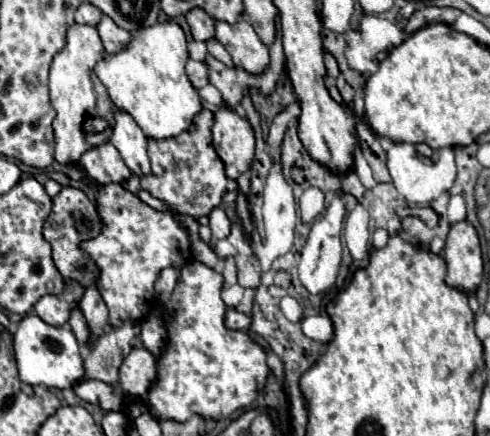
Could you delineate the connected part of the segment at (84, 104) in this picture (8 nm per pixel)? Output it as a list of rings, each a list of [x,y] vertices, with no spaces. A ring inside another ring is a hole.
[[[74,23],[72,27],[68,27],[66,45],[52,59],[52,65],[50,65],[50,101],[52,101],[52,107],[56,109],[54,159],[60,165],[78,163],[80,153],[88,151],[92,145],[100,145],[100,143],[108,141],[108,133],[110,133],[108,129],[104,129],[102,133],[86,133],[82,129],[84,121],[90,117],[102,117],[108,121],[108,125],[112,125],[112,121],[114,121],[112,101],[108,97],[108,91],[94,73],[94,65],[96,65],[96,61],[100,61],[100,57],[104,57],[104,53],[106,53],[104,45],[102,45],[96,29],[92,25]]]

